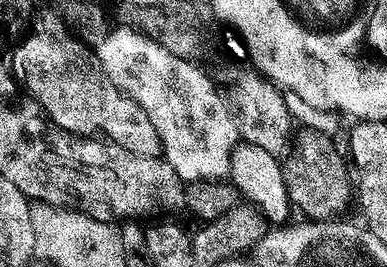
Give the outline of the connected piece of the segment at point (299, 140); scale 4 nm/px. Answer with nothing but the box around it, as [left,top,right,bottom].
[284,127,350,221]

